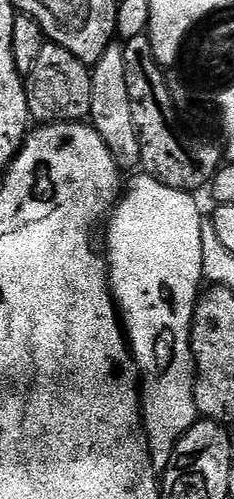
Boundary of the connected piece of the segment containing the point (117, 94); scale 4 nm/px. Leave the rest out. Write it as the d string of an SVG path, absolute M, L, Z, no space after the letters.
M119 42L109 43L106 53L91 68L90 126L102 137L106 149L120 168L140 167L140 142L134 129L134 113L130 113L130 95L126 93L124 48Z

